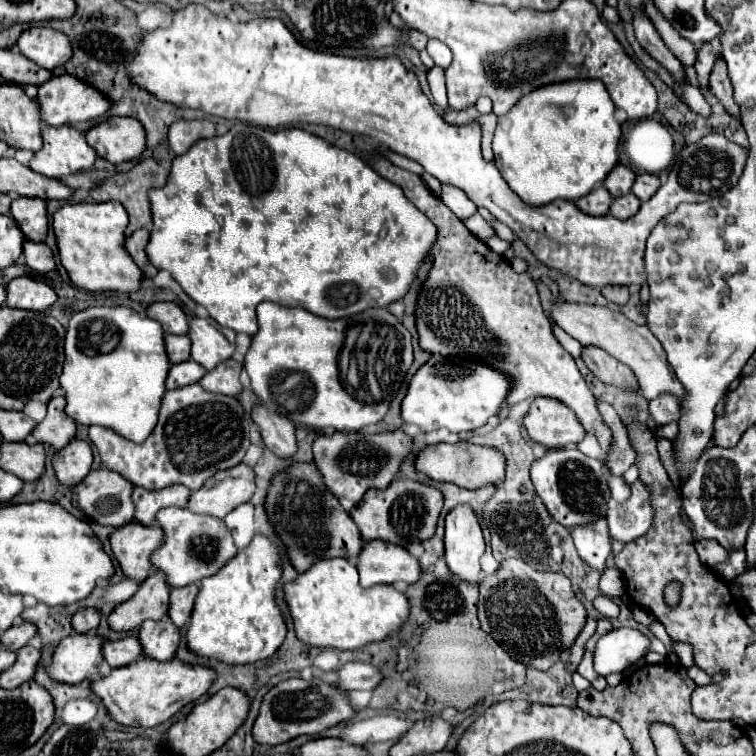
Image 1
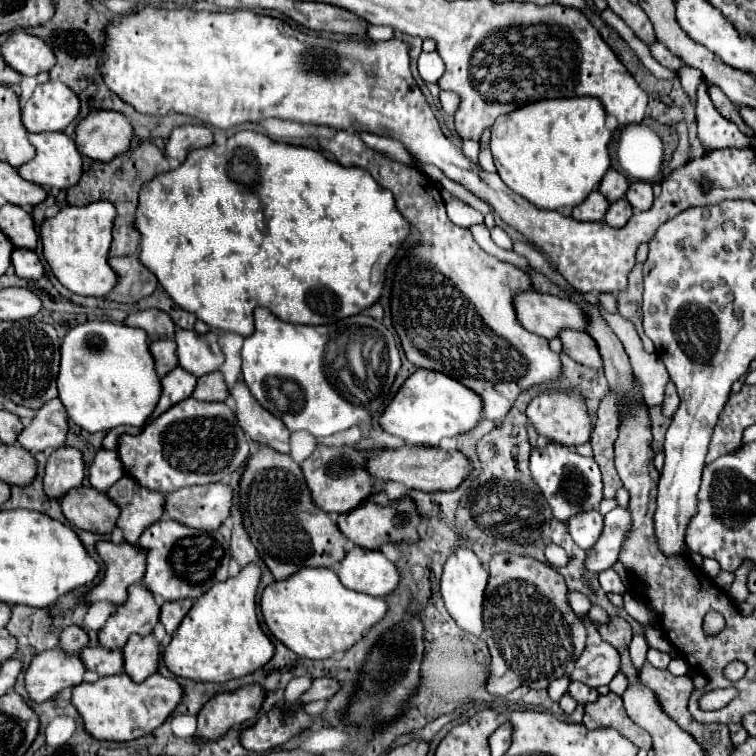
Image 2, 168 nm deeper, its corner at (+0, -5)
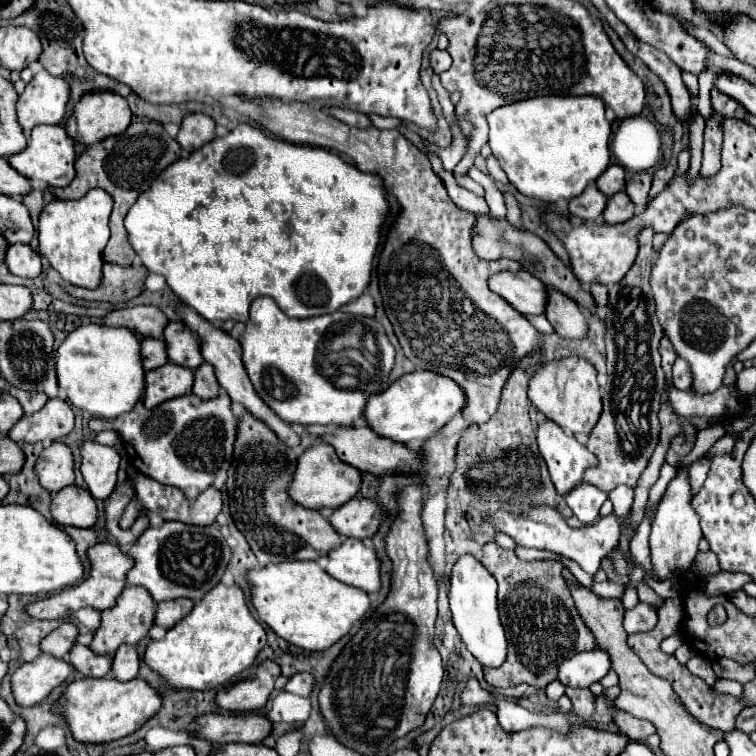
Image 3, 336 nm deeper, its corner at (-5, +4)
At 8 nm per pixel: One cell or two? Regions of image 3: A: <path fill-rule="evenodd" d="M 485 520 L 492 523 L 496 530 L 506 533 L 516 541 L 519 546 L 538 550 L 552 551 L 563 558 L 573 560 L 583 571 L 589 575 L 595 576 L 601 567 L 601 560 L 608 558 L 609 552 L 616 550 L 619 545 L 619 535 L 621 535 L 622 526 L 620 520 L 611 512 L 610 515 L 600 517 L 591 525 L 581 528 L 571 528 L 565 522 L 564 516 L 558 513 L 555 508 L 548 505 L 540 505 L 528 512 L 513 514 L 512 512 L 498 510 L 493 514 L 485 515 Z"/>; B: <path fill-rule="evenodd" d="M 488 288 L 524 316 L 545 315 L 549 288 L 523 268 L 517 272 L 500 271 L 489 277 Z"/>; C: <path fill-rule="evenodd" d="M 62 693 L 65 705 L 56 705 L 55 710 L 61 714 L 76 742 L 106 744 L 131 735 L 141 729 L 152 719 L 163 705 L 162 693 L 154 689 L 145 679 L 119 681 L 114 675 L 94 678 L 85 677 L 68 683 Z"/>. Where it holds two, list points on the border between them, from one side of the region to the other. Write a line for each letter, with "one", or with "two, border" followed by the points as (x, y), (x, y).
A: one
B: one
C: one

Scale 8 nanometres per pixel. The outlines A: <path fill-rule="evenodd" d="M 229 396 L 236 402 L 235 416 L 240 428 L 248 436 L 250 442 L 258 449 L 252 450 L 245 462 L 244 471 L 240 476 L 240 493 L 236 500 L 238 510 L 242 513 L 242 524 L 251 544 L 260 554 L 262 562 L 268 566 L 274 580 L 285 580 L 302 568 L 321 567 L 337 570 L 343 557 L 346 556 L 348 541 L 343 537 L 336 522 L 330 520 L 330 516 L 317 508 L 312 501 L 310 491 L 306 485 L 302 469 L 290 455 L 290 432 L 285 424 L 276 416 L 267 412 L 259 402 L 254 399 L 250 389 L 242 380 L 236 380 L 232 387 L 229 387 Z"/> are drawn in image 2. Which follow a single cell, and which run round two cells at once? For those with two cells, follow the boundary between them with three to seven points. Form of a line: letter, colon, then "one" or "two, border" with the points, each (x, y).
A: two, border (255, 444), (258, 442), (268, 445), (287, 454)

